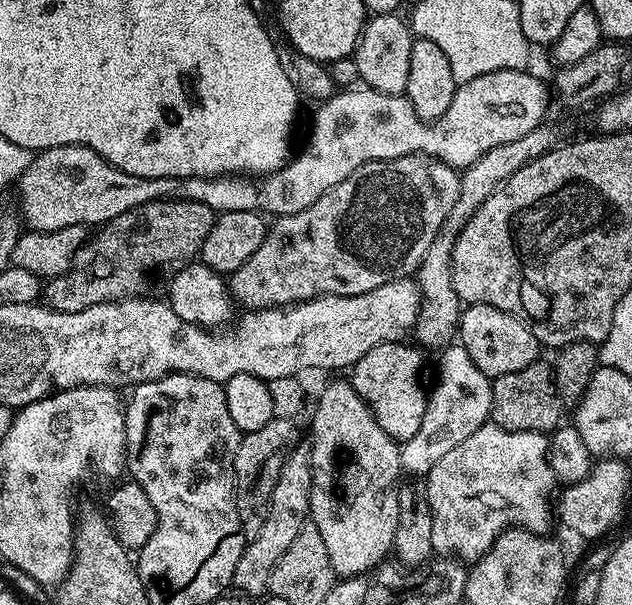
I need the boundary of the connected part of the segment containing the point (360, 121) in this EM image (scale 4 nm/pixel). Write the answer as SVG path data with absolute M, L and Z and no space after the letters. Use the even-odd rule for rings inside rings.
M503 69L502 71L492 71L486 75L480 75L474 79L463 82L463 84L457 88L454 99L450 99L450 107L446 107L446 115L442 115L437 121L431 123L418 119L414 107L408 102L407 96L404 95L386 95L385 93L379 93L377 89L370 89L367 87L348 87L343 91L333 92L332 96L319 106L321 109L317 111L316 118L312 121L312 130L308 133L308 142L301 147L300 154L298 154L297 157L295 154L291 160L285 163L280 169L277 169L275 173L261 176L259 179L253 179L248 175L225 175L223 177L143 177L142 175L130 175L126 171L114 167L105 157L98 155L98 151L94 151L85 145L63 145L62 147L42 149L33 156L30 167L26 167L26 171L20 176L18 182L18 188L20 188L18 212L22 218L23 224L33 233L62 231L62 227L74 227L75 225L99 227L107 223L110 219L114 219L118 215L122 215L134 207L140 207L151 201L193 201L194 203L206 203L206 207L210 207L213 213L217 215L229 213L230 211L254 211L261 215L276 213L272 215L275 215L277 218L282 218L286 215L294 215L298 211L306 211L306 207L310 207L315 201L322 199L322 195L326 191L330 191L330 187L338 187L338 183L342 183L342 179L354 175L354 171L358 171L358 167L362 167L371 161L389 161L390 159L405 157L411 153L425 153L427 157L438 159L442 163L449 165L452 169L463 171L467 169L468 166L475 163L482 155L486 155L486 151L490 151L490 147L502 147L502 143L514 143L514 139L522 139L522 135L528 134L529 131L534 131L534 127L545 124L547 117L544 116L548 113L548 93L550 97L550 89L549 86L547 89L534 74L528 72L529 71L525 71L524 69Z

